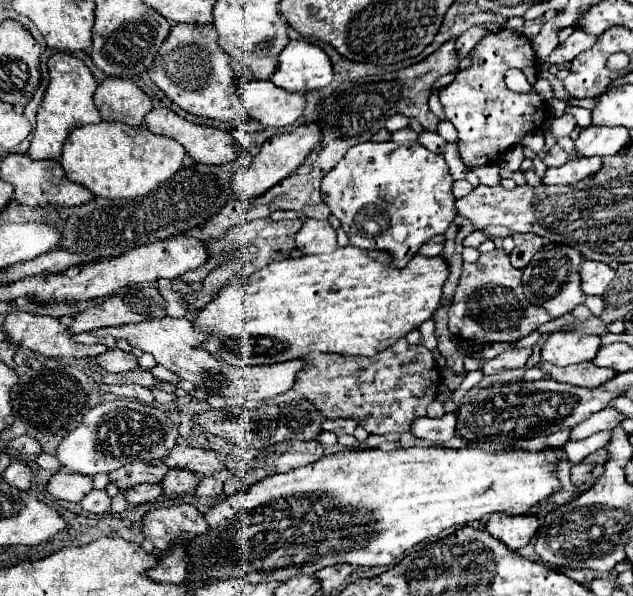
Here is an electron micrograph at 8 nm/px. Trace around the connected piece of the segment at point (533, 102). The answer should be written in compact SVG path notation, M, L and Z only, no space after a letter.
M501 29L493 35L485 35L471 51L471 67L459 71L455 81L439 91L445 115L459 133L459 153L467 167L497 163L503 153L513 147L525 133L543 125L549 105L535 91L515 93L505 85L505 71L509 67L521 69L527 81L535 85L535 65L537 57L533 53L531 41L523 33Z

